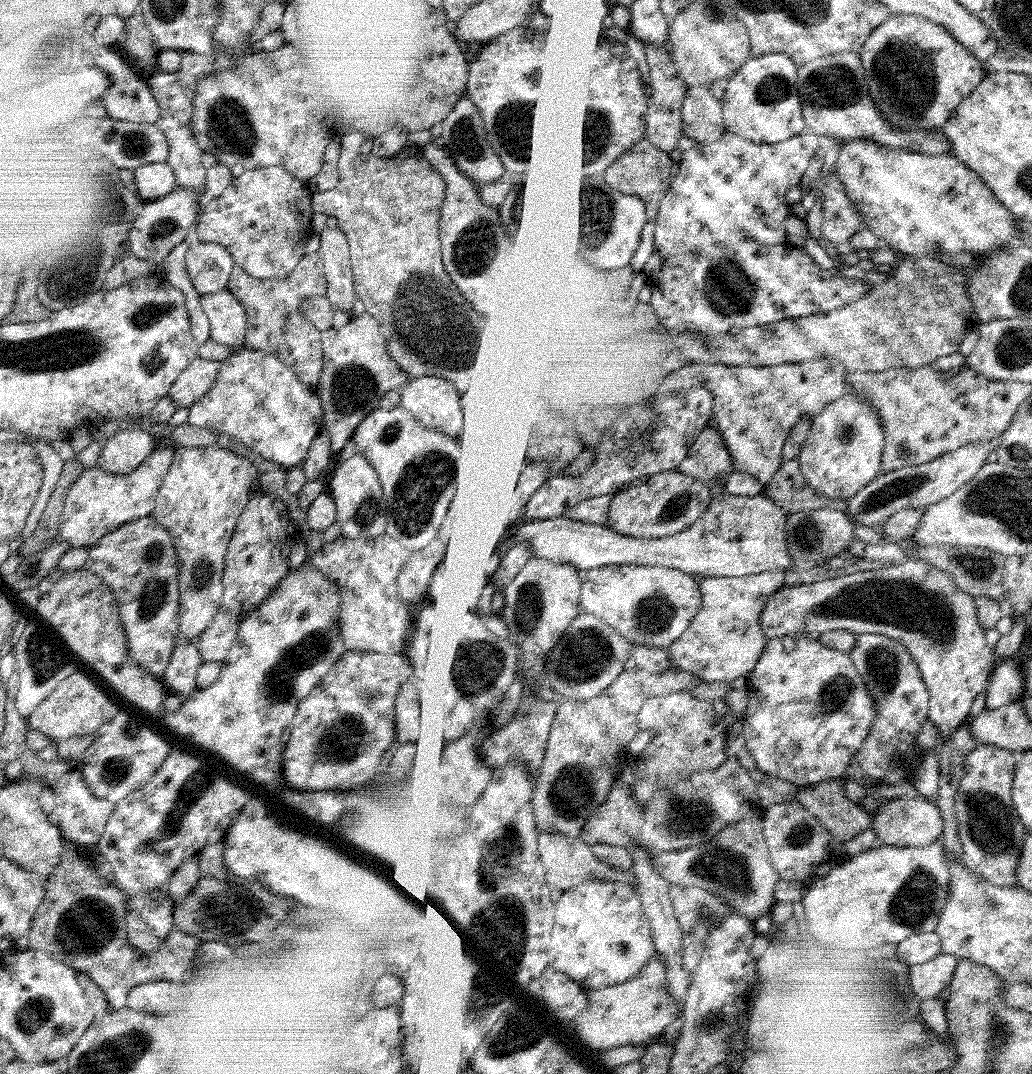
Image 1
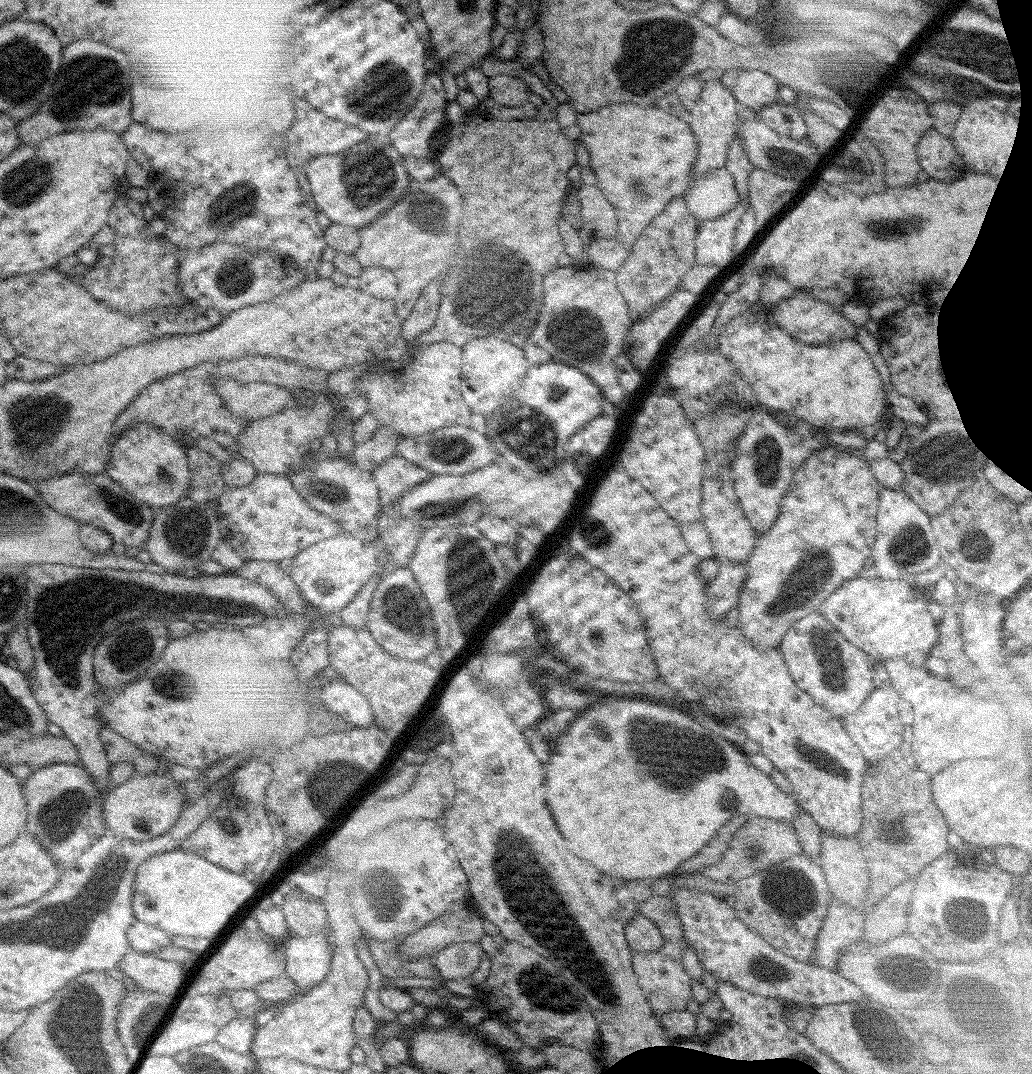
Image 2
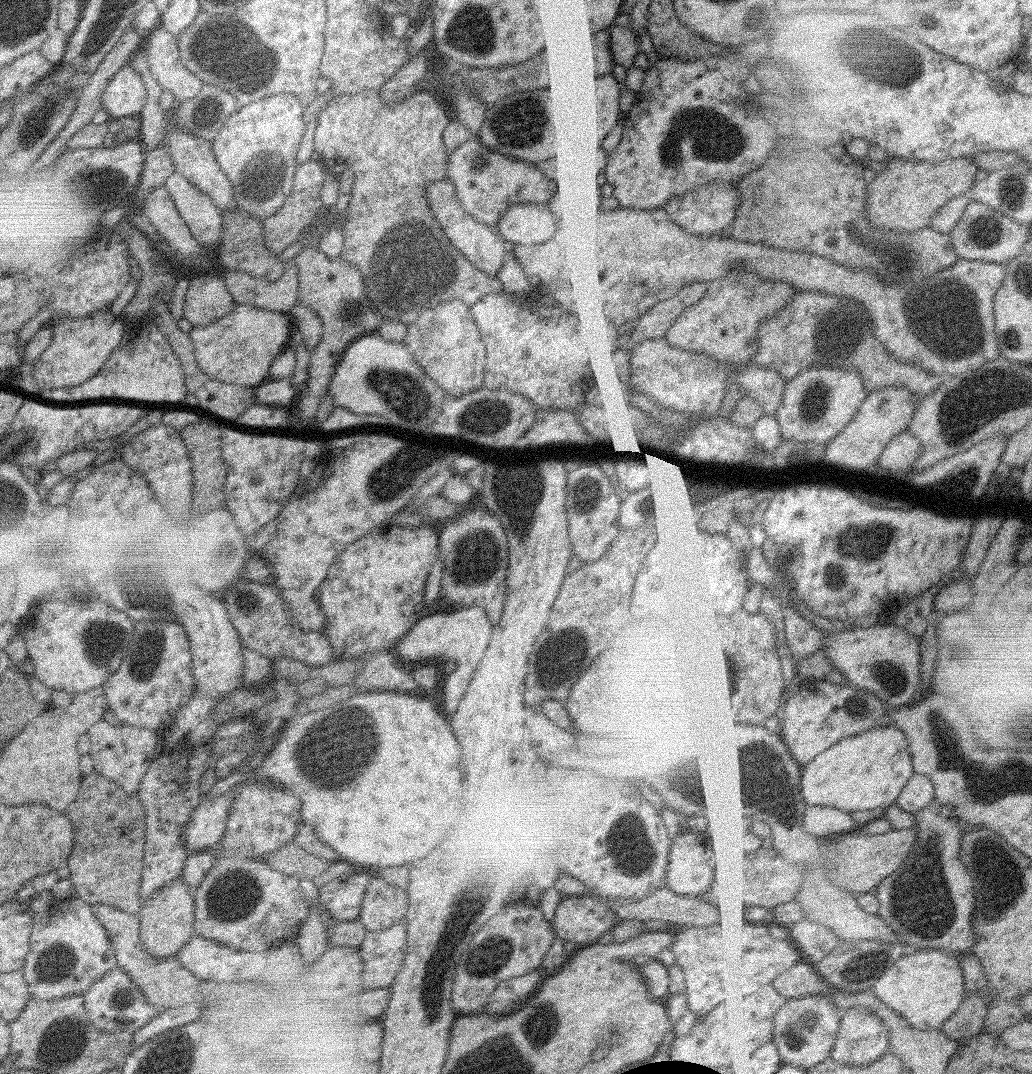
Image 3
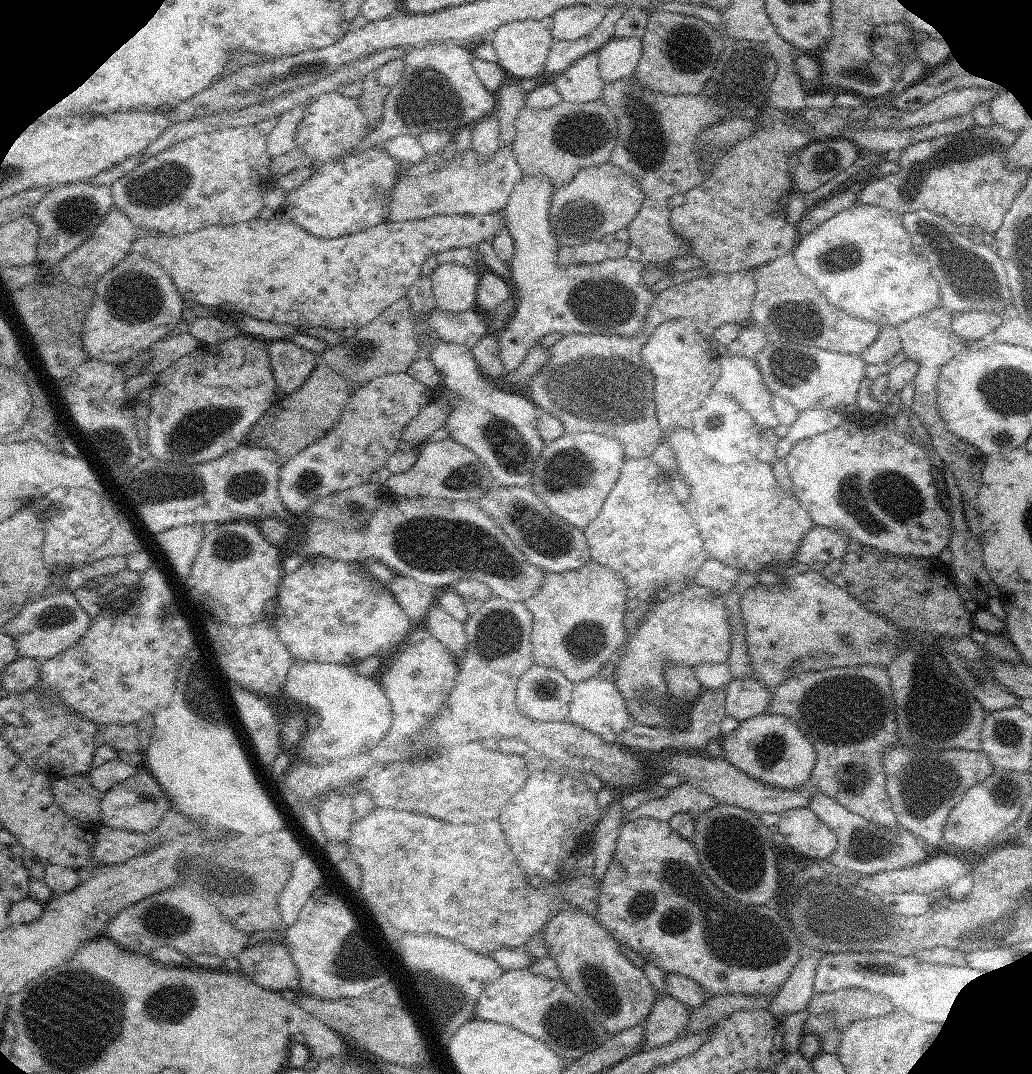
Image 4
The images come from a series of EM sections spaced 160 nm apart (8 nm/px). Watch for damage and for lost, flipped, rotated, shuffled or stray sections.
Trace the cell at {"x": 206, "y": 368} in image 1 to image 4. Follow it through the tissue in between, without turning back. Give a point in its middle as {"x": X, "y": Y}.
{"x": 455, "y": 288}

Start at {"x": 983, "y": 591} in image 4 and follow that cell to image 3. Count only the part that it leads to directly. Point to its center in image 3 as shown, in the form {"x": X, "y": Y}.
{"x": 810, "y": 127}

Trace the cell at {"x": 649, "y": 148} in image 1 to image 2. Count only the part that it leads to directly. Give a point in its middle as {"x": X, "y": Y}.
{"x": 310, "y": 136}

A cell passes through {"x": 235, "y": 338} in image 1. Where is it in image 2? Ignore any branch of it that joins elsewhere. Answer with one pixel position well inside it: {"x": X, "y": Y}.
{"x": 712, "y": 246}

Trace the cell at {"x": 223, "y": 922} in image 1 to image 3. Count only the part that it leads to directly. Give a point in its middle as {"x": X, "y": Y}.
{"x": 290, "y": 858}

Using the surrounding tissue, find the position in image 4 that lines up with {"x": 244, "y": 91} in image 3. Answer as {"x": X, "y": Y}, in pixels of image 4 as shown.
{"x": 624, "y": 148}

